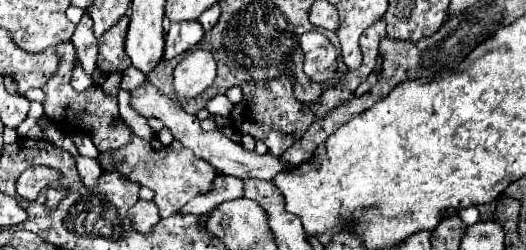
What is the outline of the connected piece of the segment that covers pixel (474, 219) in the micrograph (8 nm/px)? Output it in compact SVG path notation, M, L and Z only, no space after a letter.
M476 206L461 209L457 212L457 214L467 226L473 225L480 221L480 213Z

